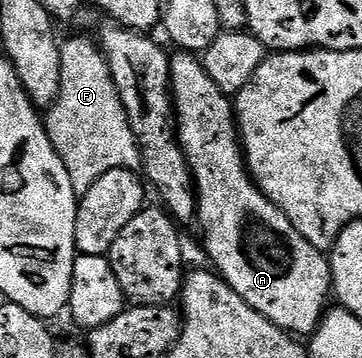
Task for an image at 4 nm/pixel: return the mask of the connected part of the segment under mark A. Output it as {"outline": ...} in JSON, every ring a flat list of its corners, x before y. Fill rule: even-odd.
{"outline":[[183,50,177,51,171,57,172,65,170,66,170,74,172,75,172,98,174,101,174,119,178,129,178,139,184,157,188,160,188,165,192,171,192,178,196,182,196,215,198,217,198,225,204,231,202,243,211,260,211,267,219,274,221,279,232,287,234,294,238,294,238,298,242,298,242,302,246,302,246,306,250,306,258,314,262,314,262,318,266,318,270,322,274,322,274,326,278,326,284,332,291,332,297,338,311,337,312,333,320,326,320,321,324,319,325,312,330,307,330,297,333,295,332,286,332,266,329,257,323,252,319,252,314,246,310,246,310,242,306,242,306,238,302,238,302,234,298,234,298,230,294,230,294,226,290,226,290,218,286,218,286,214,282,214,282,210,278,210,278,206,274,206,274,202,270,202,270,198,266,198,266,194,262,194,262,190,257,186,252,178,251,172,248,171,246,157,242,147,240,138,240,129,236,127,236,110,233,101,222,90,218,90,218,85,214,82,214,78,210,78,210,74,206,74,203,63,193,53]]}

